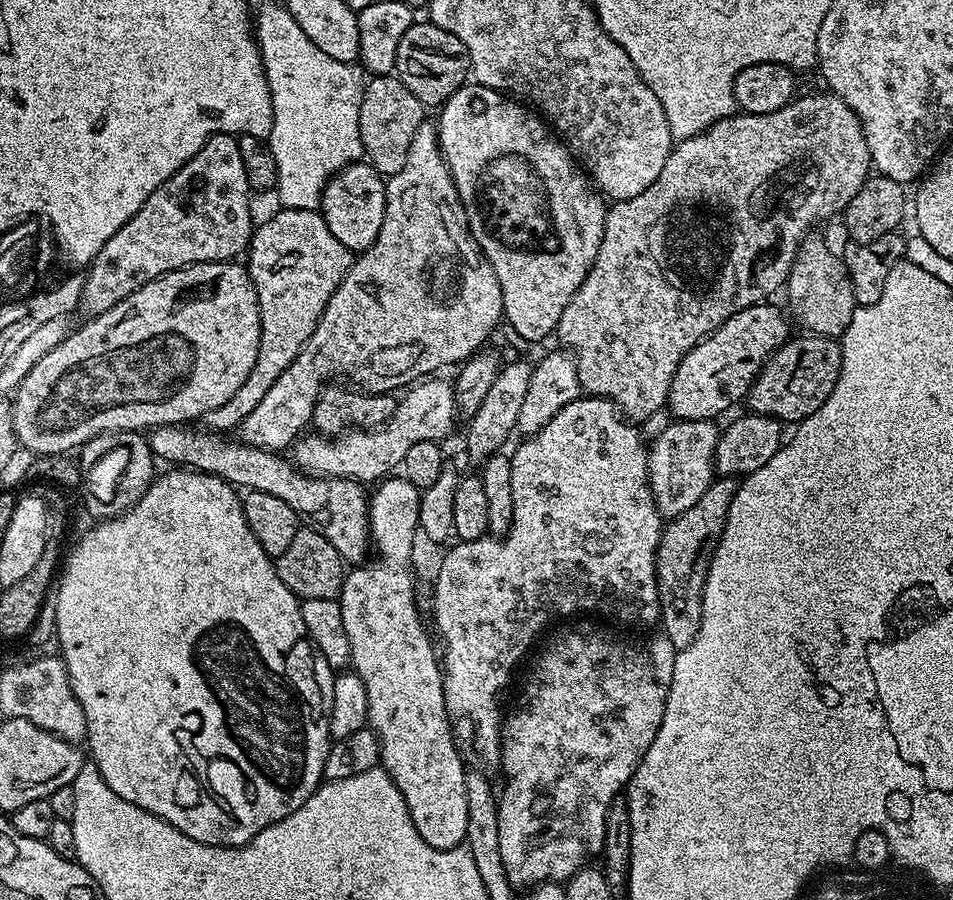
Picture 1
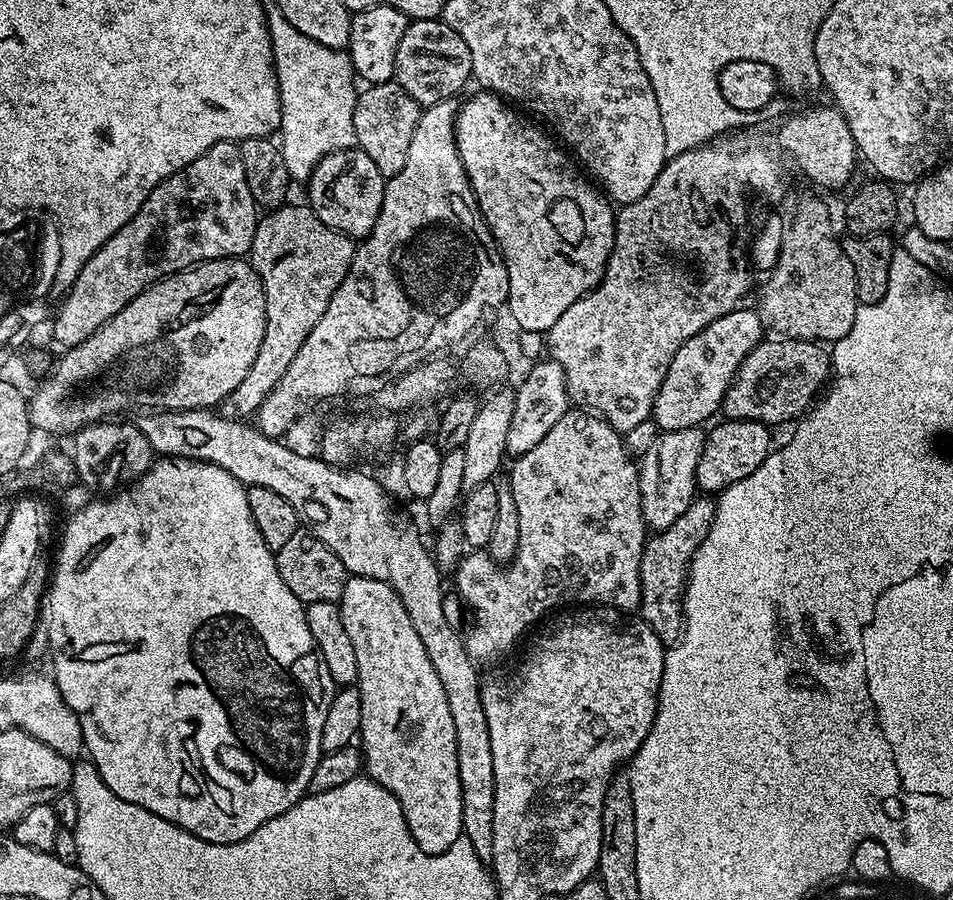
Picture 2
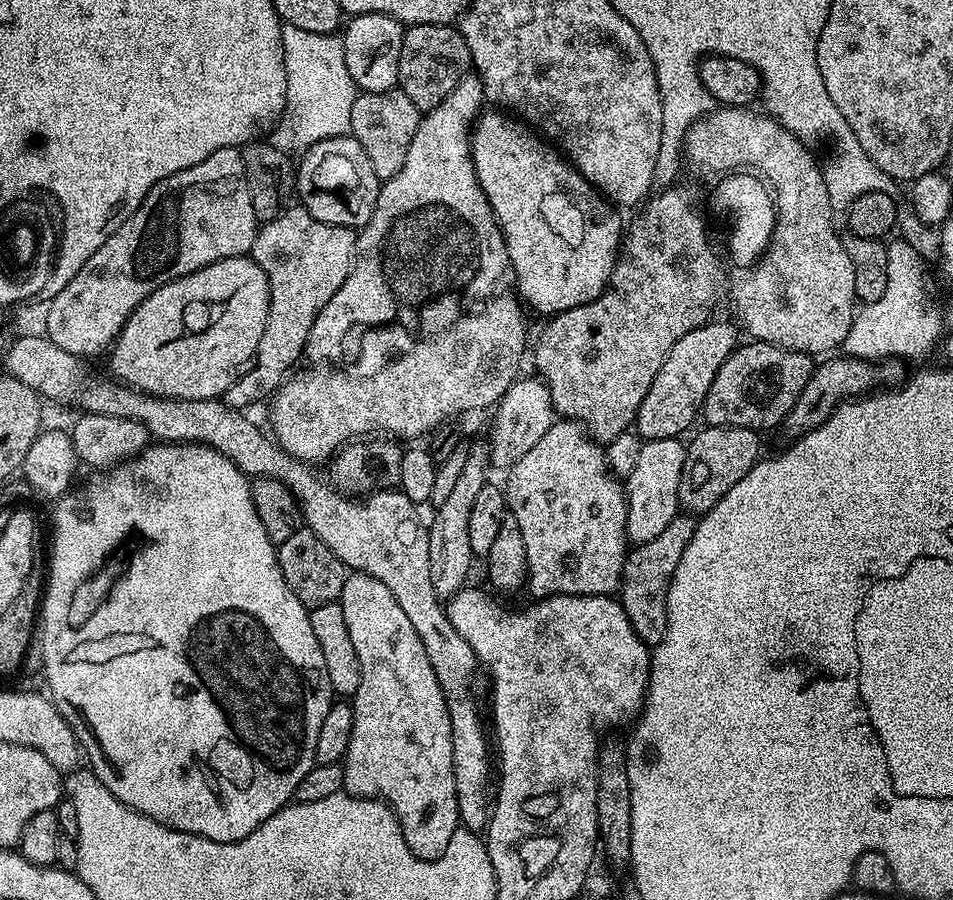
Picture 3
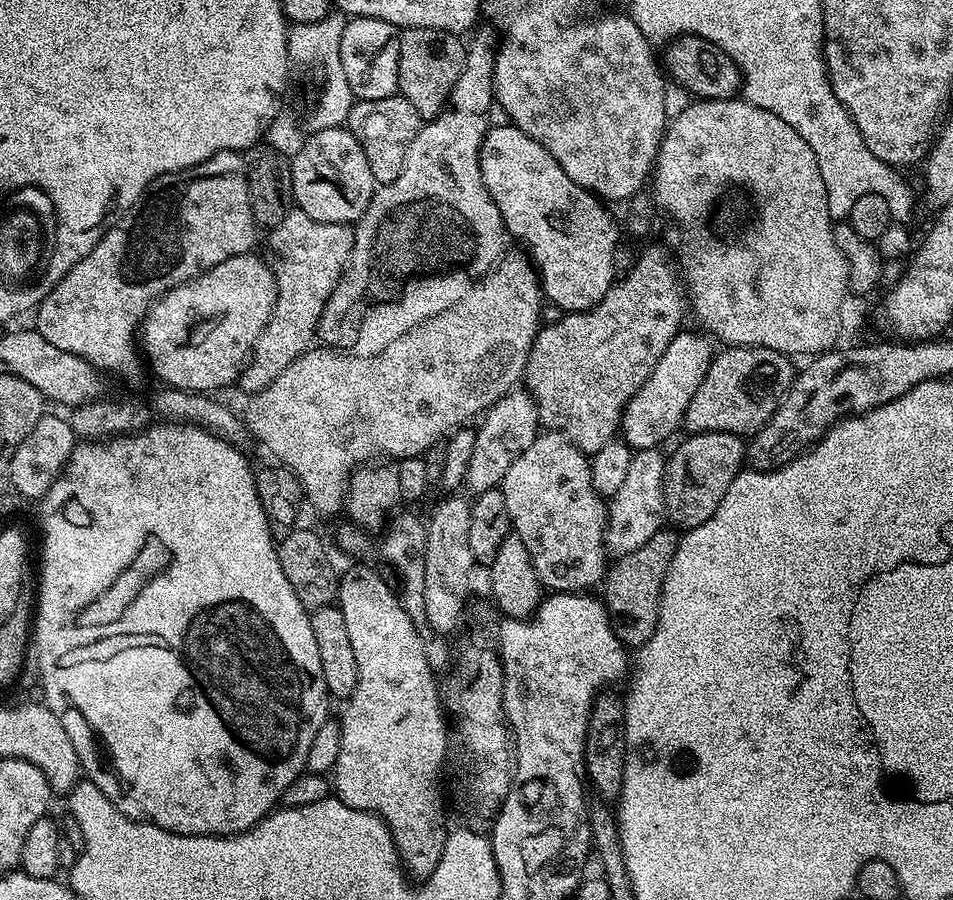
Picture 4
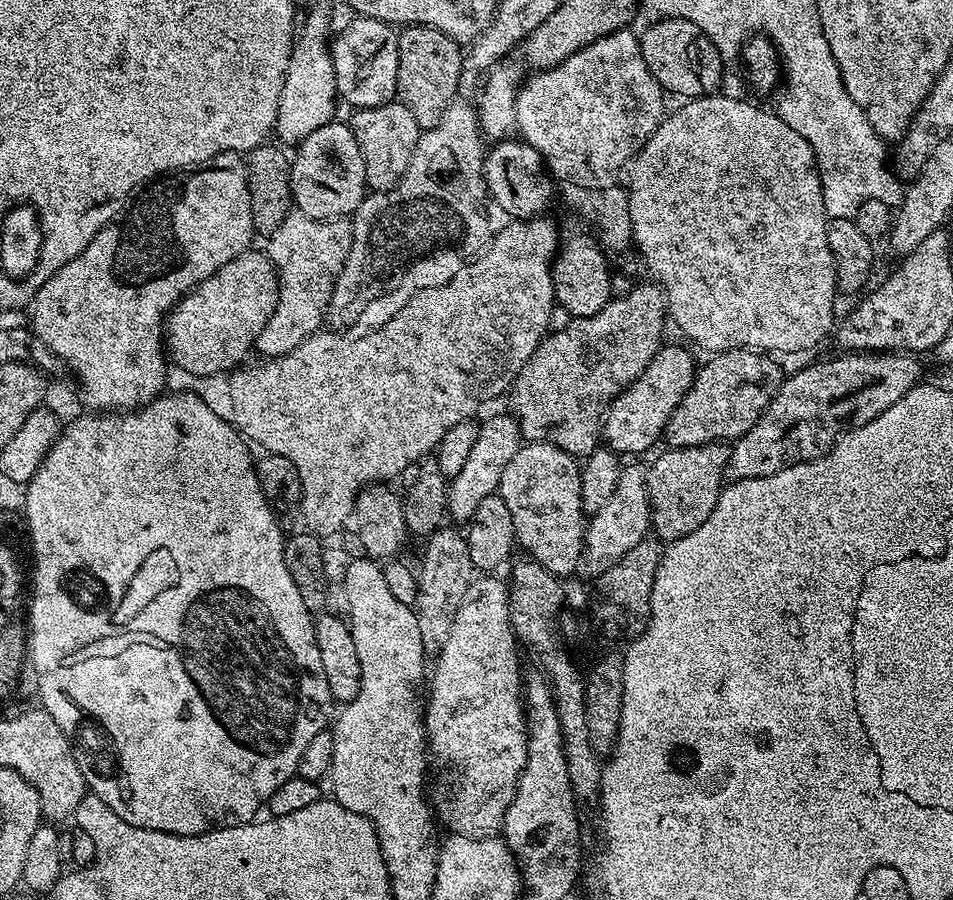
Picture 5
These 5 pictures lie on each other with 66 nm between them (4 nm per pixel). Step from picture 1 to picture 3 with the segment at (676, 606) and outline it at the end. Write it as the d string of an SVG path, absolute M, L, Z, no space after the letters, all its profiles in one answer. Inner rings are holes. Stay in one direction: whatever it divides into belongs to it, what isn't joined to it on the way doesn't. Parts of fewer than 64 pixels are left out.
M692 514L677 515L670 526L662 530L662 534L650 538L650 542L635 545L624 562L624 577L620 580L618 599L630 626L634 626L638 638L649 646L660 644L666 634L668 587L674 578L674 570L678 570L678 558L682 558L682 550L686 550L690 538L694 538L696 521L697 517Z

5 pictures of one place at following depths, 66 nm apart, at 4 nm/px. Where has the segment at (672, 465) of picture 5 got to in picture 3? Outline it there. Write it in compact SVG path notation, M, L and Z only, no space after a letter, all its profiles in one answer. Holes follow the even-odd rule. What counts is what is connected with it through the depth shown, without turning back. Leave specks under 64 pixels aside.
M704 426L701 432L691 441L687 441L688 453L684 459L684 473L680 479L680 508L688 514L703 514L710 509L734 486L734 482L742 482L746 474L761 459L760 440L761 433L749 428L723 428L722 426Z

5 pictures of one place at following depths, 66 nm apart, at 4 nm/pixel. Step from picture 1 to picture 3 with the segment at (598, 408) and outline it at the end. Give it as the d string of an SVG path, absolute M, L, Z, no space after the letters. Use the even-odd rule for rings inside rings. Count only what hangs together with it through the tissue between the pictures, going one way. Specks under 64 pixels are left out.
M560 418L552 423L550 430L546 430L546 434L542 434L542 438L527 454L522 454L522 458L518 458L515 464L507 469L506 476L508 476L508 484L506 483L508 511L518 522L518 530L522 530L522 538L526 542L527 591L532 591L533 597L536 598L546 596L612 596L619 589L620 580L624 577L624 562L628 559L630 551L630 541L626 530L628 497L625 485L613 475L608 467L605 449L584 431L582 425L577 424L574 420Z

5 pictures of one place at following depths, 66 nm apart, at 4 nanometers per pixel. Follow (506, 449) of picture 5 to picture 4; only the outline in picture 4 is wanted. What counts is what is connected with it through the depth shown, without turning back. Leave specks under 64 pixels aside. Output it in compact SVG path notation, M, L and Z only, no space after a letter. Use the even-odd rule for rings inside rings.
M524 390L507 392L501 400L494 402L492 407L483 413L480 422L480 428L475 429L474 455L470 457L470 466L464 479L466 488L469 488L472 494L503 485L506 470L510 470L510 466L514 466L522 450L526 450L526 446L530 446L530 442L536 440L538 429L541 427L536 403Z

